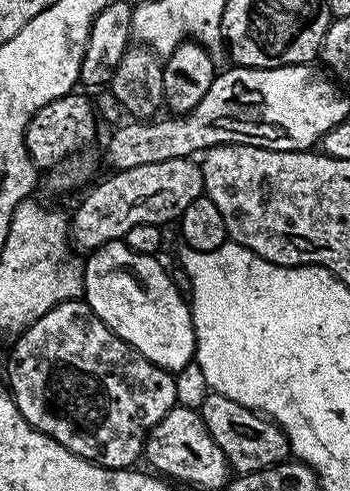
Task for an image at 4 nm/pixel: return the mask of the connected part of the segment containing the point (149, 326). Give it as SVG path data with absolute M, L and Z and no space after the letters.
M125 240L109 241L89 254L84 264L82 287L84 300L92 307L92 311L104 322L109 329L124 343L128 343L144 359L156 363L156 367L167 369L168 372L178 375L186 364L193 362L196 357L196 342L194 339L194 314L191 306L182 298L180 290L174 286L174 281L158 265L142 265L148 261L147 254L137 253L126 246Z

